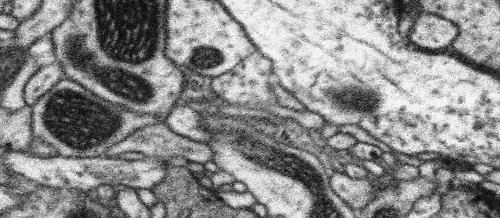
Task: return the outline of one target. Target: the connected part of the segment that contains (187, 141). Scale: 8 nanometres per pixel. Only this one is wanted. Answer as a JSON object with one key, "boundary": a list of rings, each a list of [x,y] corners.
{"boundary":[[[164,122],[145,127],[129,135],[128,139],[109,149],[106,156],[118,158],[119,155],[130,153],[130,151],[138,151],[146,157],[158,156],[163,159],[185,157],[189,161],[202,164],[214,159],[214,150],[208,142],[195,141],[190,137],[178,135]]]}

